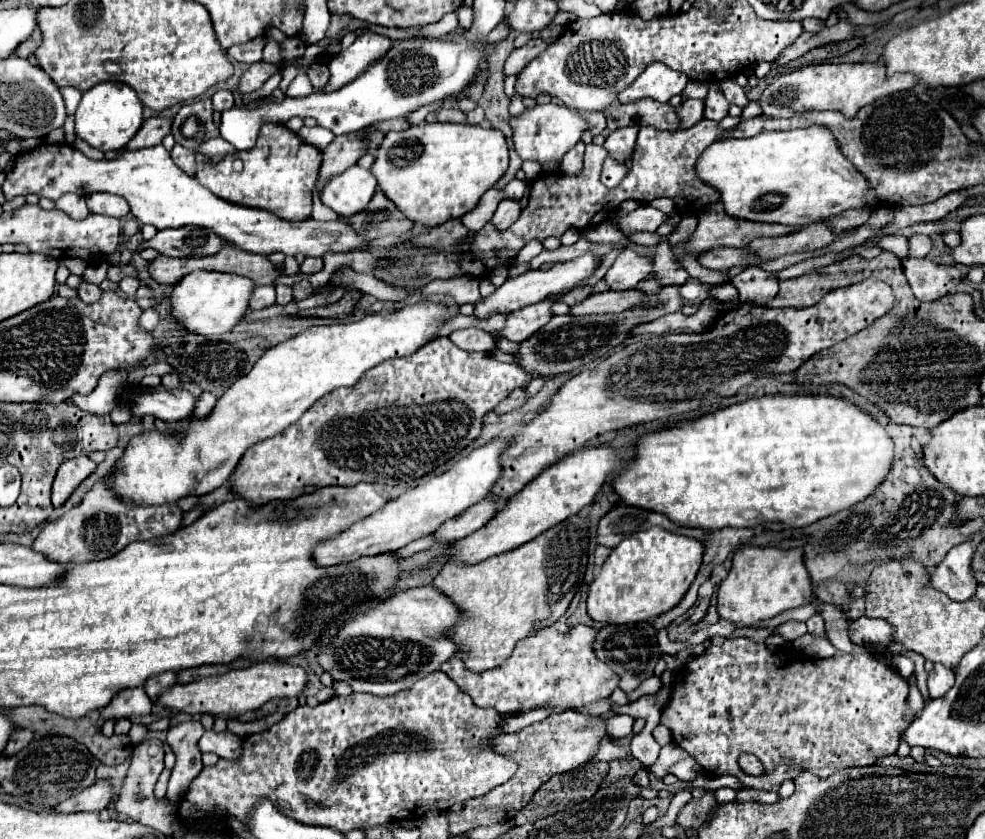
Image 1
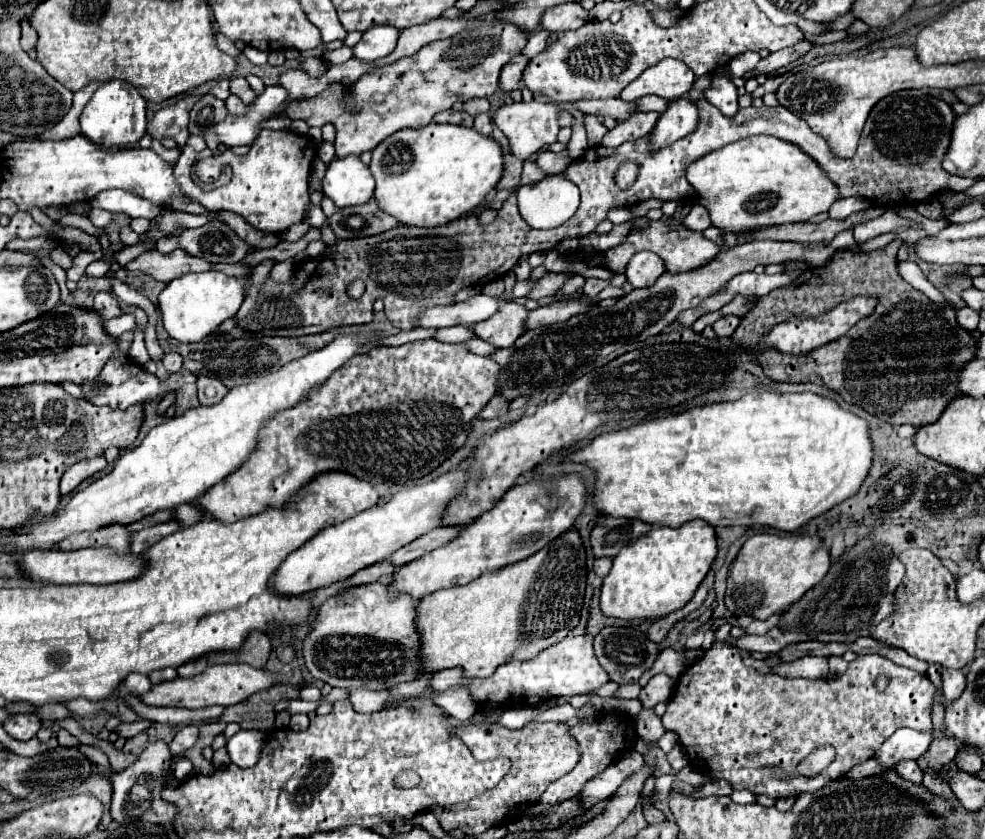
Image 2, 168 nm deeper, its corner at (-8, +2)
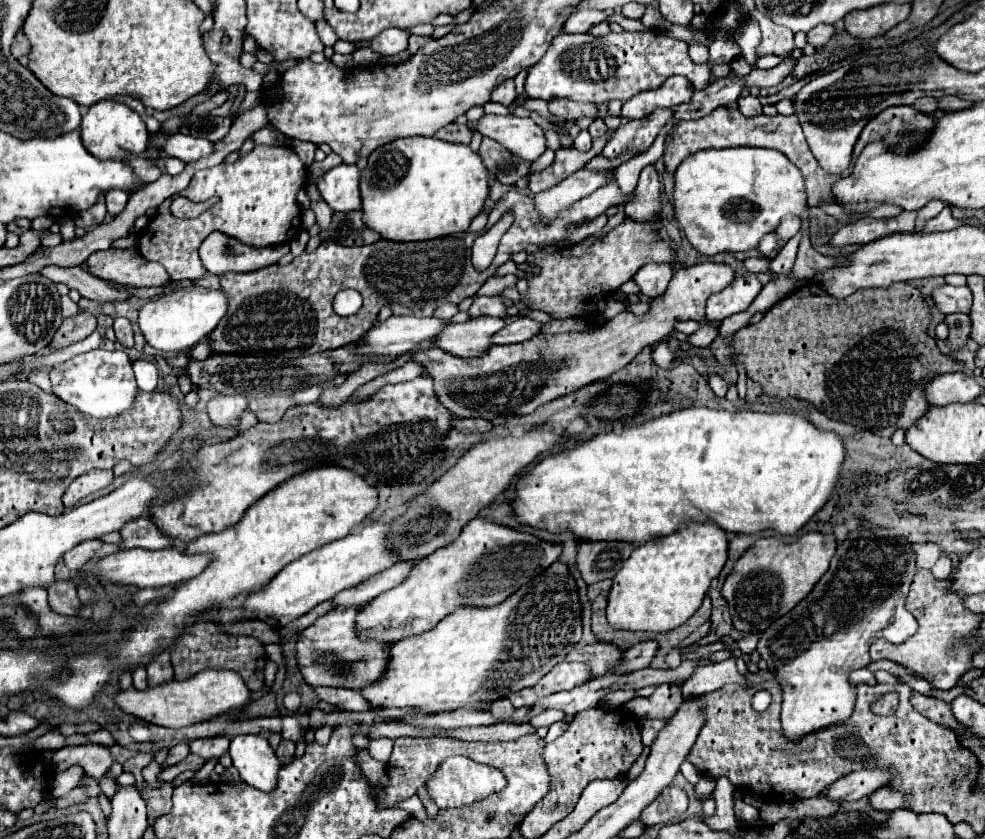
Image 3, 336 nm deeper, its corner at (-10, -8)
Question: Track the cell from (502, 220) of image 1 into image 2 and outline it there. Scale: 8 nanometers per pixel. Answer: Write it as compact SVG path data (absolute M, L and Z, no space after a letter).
M562 173L518 189L522 219L534 229L554 229L568 221L578 209L578 187Z

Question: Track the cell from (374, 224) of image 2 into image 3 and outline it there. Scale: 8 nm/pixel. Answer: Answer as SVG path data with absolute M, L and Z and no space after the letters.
M362 211L334 213L330 225L330 241L338 245L370 245L380 239L380 233L372 231L362 221Z

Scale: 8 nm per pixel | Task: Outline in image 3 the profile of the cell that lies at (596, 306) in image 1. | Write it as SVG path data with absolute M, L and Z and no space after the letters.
M518 317L514 323L506 325L502 331L498 331L492 337L494 345L504 345L504 343L522 343L528 341L536 335L542 333L542 323L534 321L530 317Z

